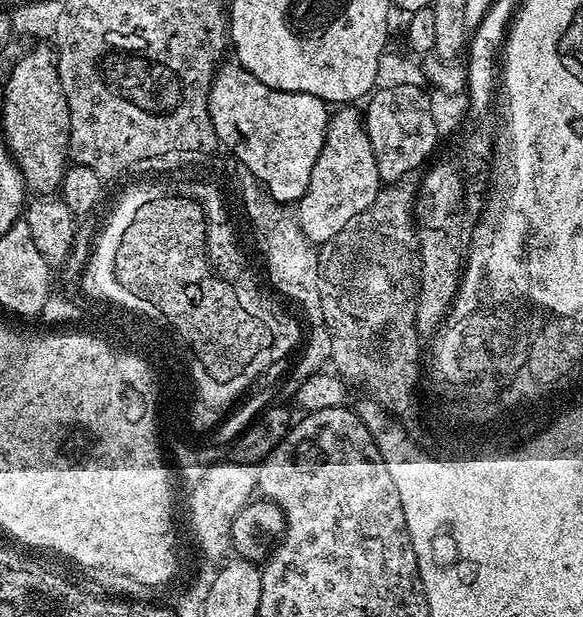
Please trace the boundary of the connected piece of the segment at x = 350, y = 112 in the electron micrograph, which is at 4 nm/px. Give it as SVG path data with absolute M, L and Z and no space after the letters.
M341 106L330 115L323 150L319 150L319 158L315 158L315 166L311 170L311 196L309 200L302 200L305 208L313 202L315 208L321 204L323 208L329 206L329 214L333 214L334 234L339 234L351 218L363 214L363 210L375 202L375 194L383 187L379 166L375 166L375 154L367 138L365 121L362 113L355 109L353 106Z

